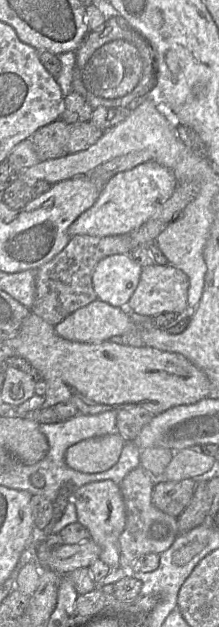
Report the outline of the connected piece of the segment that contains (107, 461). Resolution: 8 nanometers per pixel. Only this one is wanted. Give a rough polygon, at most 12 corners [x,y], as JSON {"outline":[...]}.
{"outline":[[117,432],[66,450],[78,472],[101,473],[118,462],[125,443]]}

